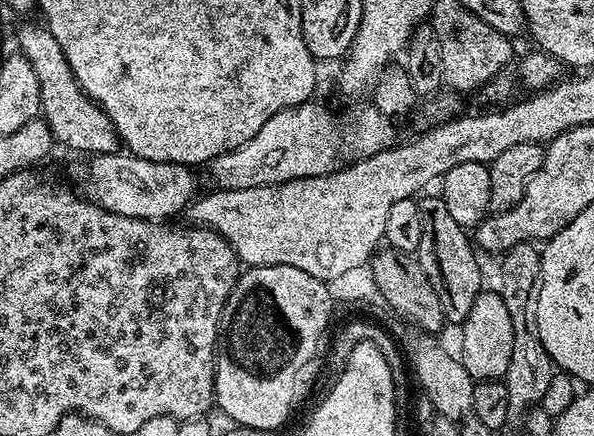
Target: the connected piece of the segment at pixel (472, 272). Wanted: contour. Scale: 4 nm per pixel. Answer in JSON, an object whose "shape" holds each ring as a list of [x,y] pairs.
{"shape":[[[437,194],[424,196],[417,200],[419,218],[423,218],[423,234],[415,255],[419,266],[423,266],[423,274],[427,274],[427,282],[431,282],[431,286],[435,286],[435,294],[439,294],[439,306],[443,306],[446,321],[460,326],[464,324],[475,298],[483,290],[478,253],[467,229],[451,218],[447,202],[443,202]]]}

